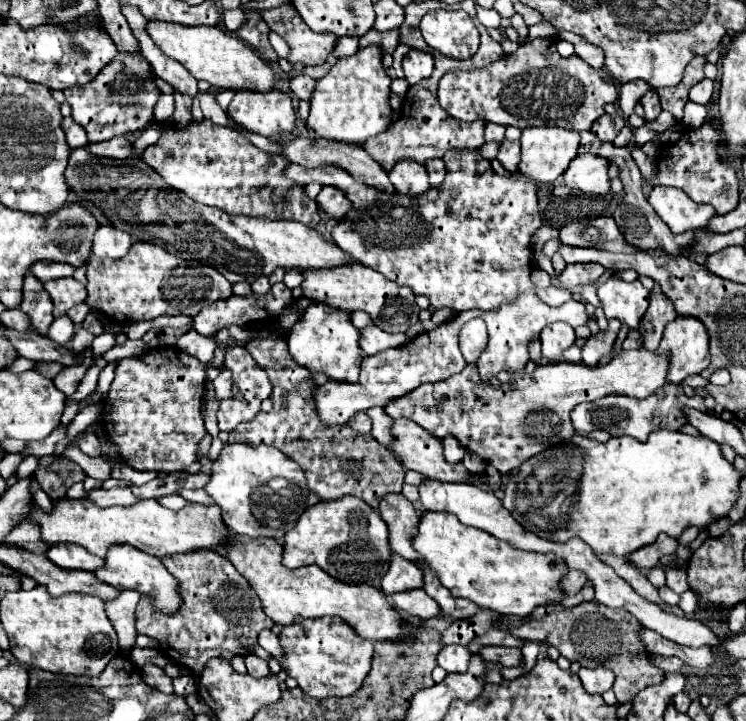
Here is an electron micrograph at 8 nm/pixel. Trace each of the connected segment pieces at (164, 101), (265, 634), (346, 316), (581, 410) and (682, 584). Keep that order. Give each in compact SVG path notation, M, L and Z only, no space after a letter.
M161 94L159 102L155 104L155 120L161 122L161 120L167 120L173 116L173 96L167 96L167 94Z
M265 628L263 632L259 632L259 644L263 644L263 648L265 648L269 654L273 654L277 660L281 660L279 640L277 640L277 636L275 636L269 628Z
M311 302L299 320L287 334L289 352L293 360L313 372L325 372L333 380L357 382L363 350L359 348L359 330L351 322L351 312L339 312L339 308L327 308L327 304Z
M665 384L663 388L659 388L659 392L647 396L647 398L629 398L629 396L619 396L619 394L611 394L605 396L597 402L589 402L589 404L581 404L571 412L571 422L575 432L579 434L589 434L593 430L607 430L613 436L623 436L623 434L631 434L637 440L647 440L649 432L659 430L659 428L667 428L667 430L679 430L685 424L685 418L681 414L683 406L693 406L697 410L705 412L705 404L701 396L693 396L687 398L683 394L683 388L677 384Z
M671 568L665 572L667 574L667 586L677 592L677 594L683 594L685 590L689 590L689 584L687 584L687 574L679 568Z

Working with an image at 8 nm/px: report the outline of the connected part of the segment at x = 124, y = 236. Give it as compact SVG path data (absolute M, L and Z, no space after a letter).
M111 224L99 226L93 238L93 254L101 258L123 258L131 248L131 234Z

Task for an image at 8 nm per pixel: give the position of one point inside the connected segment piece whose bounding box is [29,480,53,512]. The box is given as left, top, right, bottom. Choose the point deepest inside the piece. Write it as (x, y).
(41, 499)

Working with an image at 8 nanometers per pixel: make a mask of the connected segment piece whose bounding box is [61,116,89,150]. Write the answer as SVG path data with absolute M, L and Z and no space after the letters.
M71 116L63 118L61 128L63 128L65 136L67 136L67 144L69 144L69 148L71 148L71 150L73 150L73 148L81 148L81 146L87 146L87 144L89 144L89 142L87 142L85 128L83 128L83 126L79 126Z

